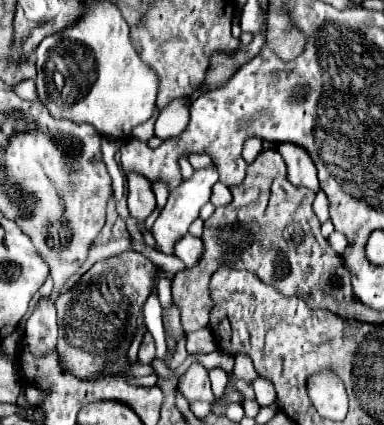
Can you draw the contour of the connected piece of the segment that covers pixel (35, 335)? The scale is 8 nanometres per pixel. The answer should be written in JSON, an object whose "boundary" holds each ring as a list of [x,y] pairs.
{"boundary":[[[41,296],[37,306],[25,324],[24,339],[34,356],[56,349],[59,325],[55,304],[49,296]]]}

